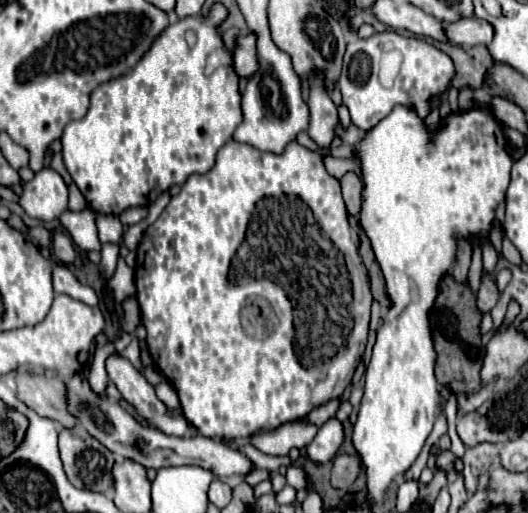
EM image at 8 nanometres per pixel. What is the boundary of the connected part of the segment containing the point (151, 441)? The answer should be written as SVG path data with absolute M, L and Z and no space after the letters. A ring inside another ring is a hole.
M71 377L71 381L67 381L67 407L71 409L71 415L75 415L77 421L91 433L91 437L95 437L107 449L111 449L111 453L115 453L119 459L131 459L143 465L145 469L161 469L161 467L173 467L173 465L197 465L197 467L211 471L217 477L247 475L255 469L249 457L245 457L241 451L233 449L231 445L223 441L213 441L203 435L171 437L171 435L159 433L157 429L139 425L139 421L135 421L117 403L111 403L107 397L97 397L83 377Z

